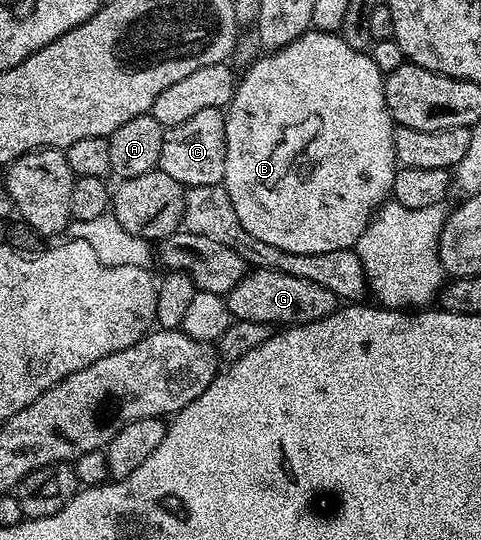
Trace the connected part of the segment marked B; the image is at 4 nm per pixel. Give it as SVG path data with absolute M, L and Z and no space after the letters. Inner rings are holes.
M311 28L298 36L298 40L263 56L265 58L258 59L242 74L237 81L232 102L226 107L226 176L222 184L230 196L230 204L234 204L234 212L238 212L238 220L242 220L242 228L246 228L250 236L255 236L265 244L274 244L274 248L282 248L282 252L317 254L351 250L368 227L372 215L389 201L398 169L392 135L394 123L384 95L384 75L381 74L378 64L374 64L371 53L350 48L350 44L346 44L339 33L327 34Z

